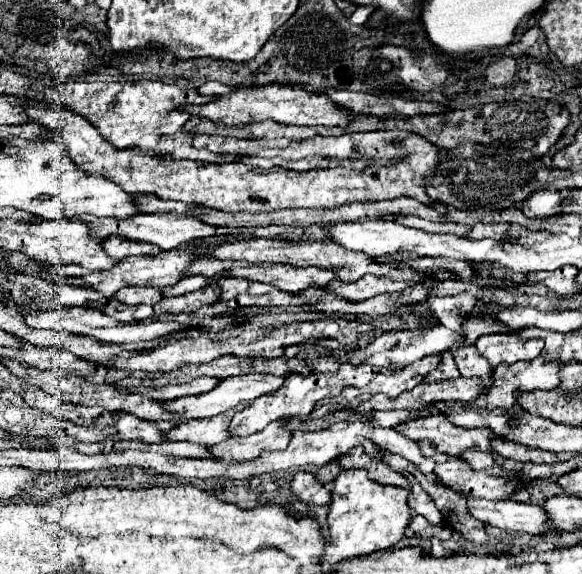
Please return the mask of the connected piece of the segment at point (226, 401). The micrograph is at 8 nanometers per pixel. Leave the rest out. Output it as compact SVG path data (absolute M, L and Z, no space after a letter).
M263 373L227 377L213 391L169 401L169 407L173 407L175 411L189 411L189 415L193 415L193 419L213 417L239 403L245 403L255 397L277 391L283 385L283 379L285 379L285 375L277 377L277 375L263 375Z

